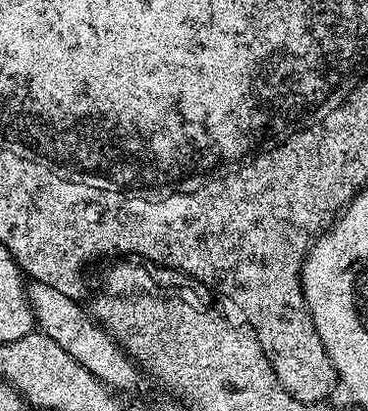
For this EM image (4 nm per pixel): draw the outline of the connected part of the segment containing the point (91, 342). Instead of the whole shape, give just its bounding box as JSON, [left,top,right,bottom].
[27,280,143,391]

